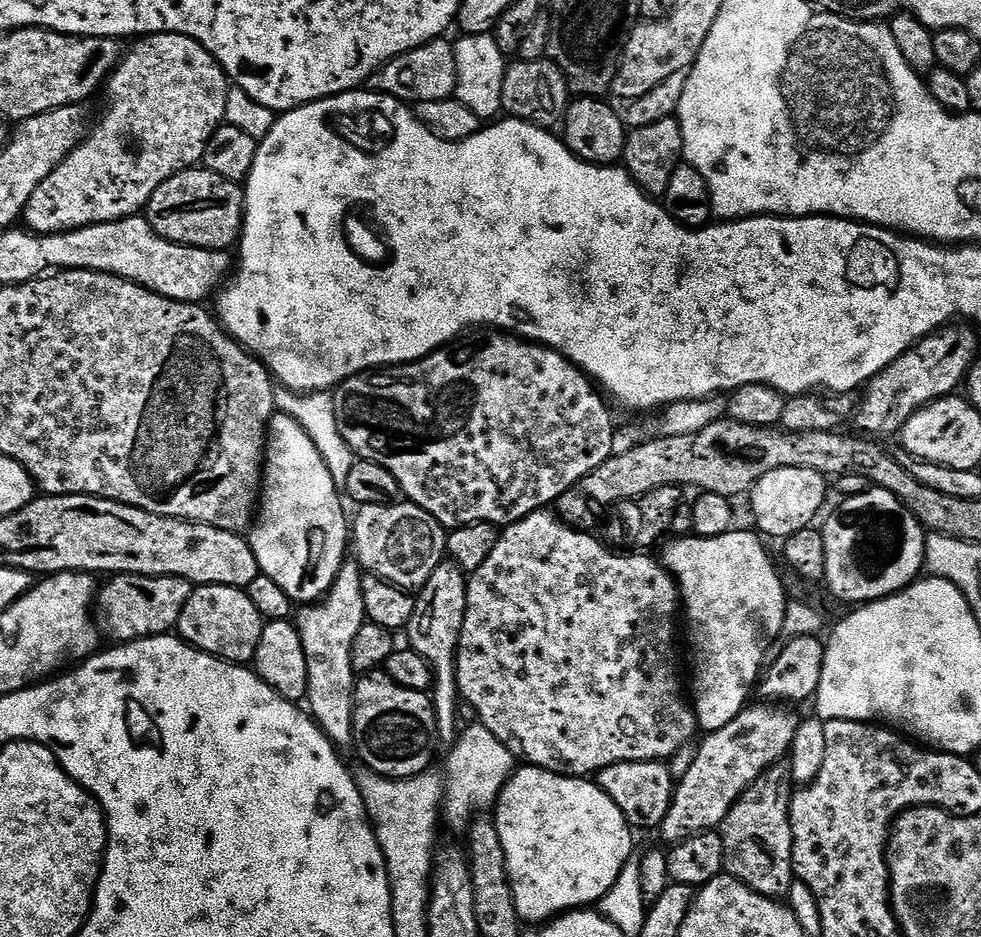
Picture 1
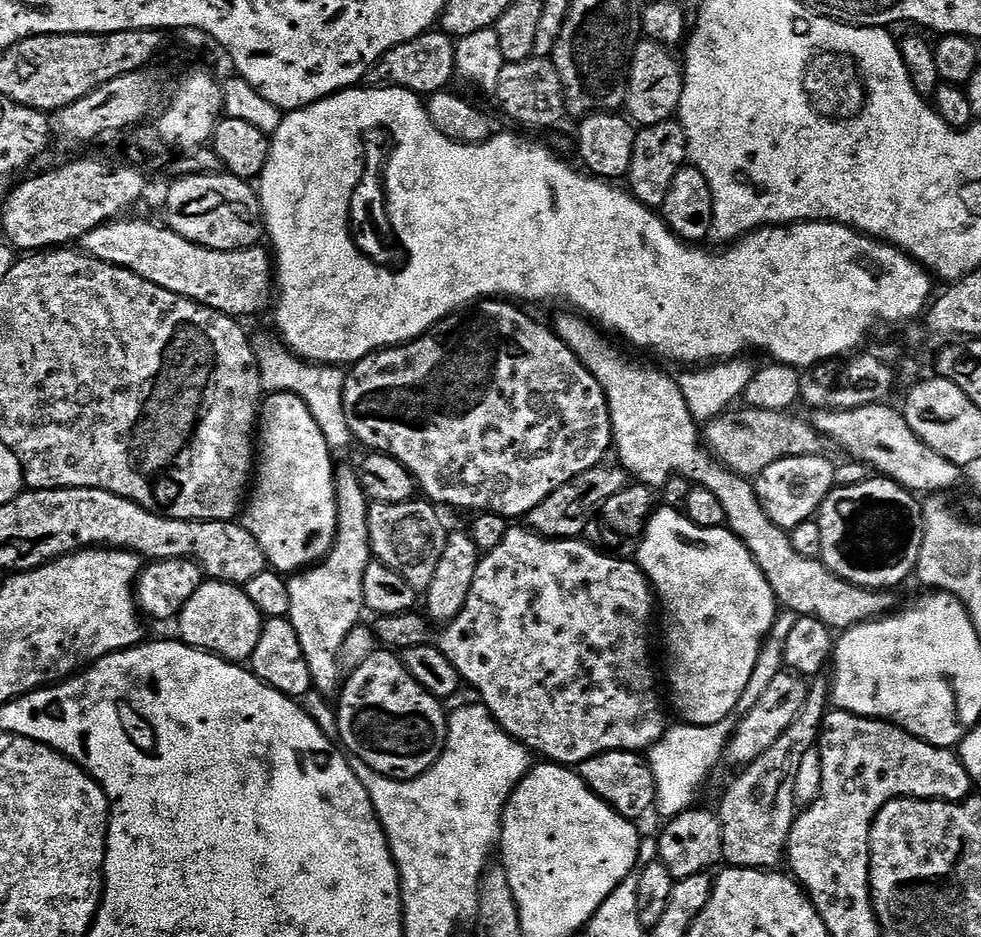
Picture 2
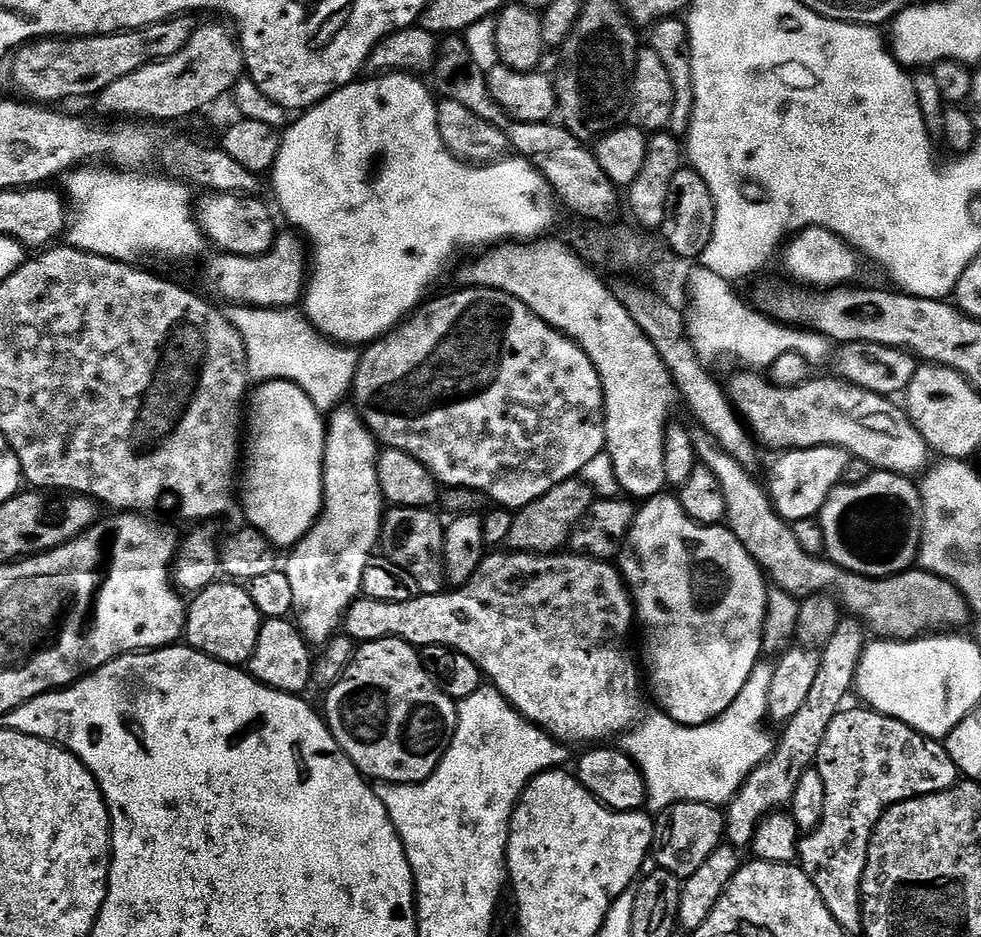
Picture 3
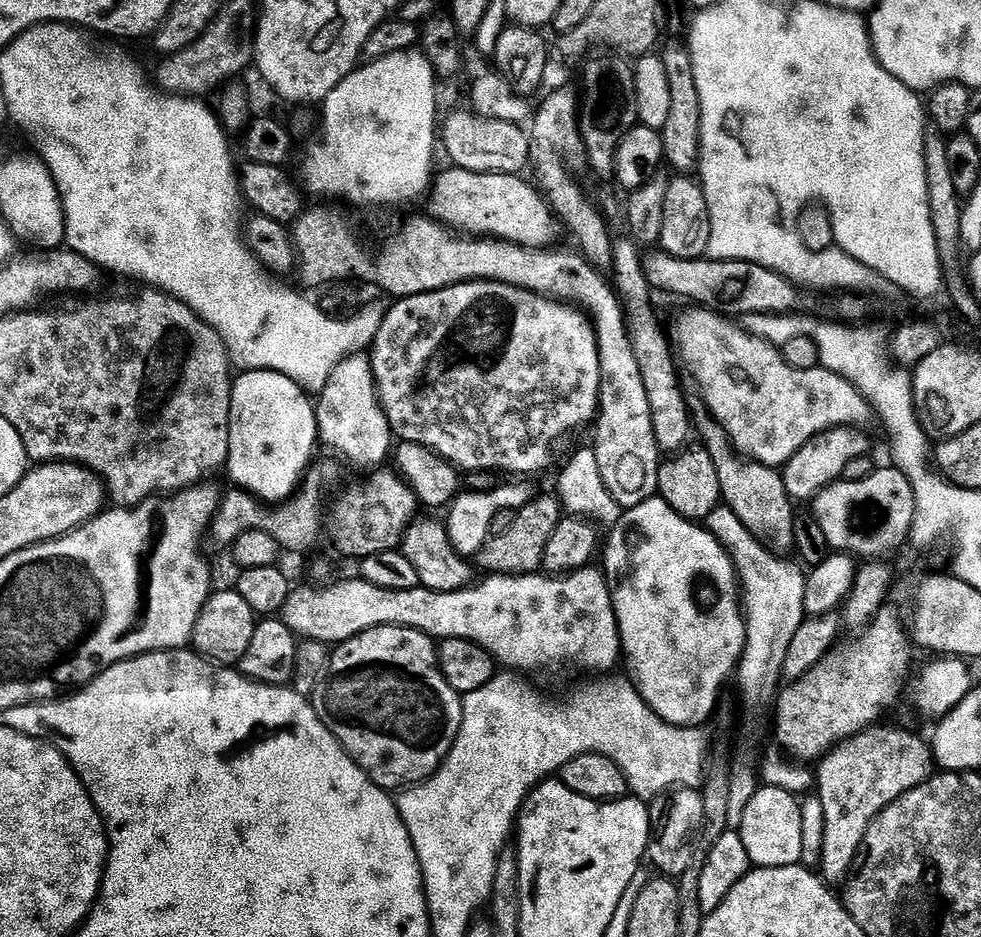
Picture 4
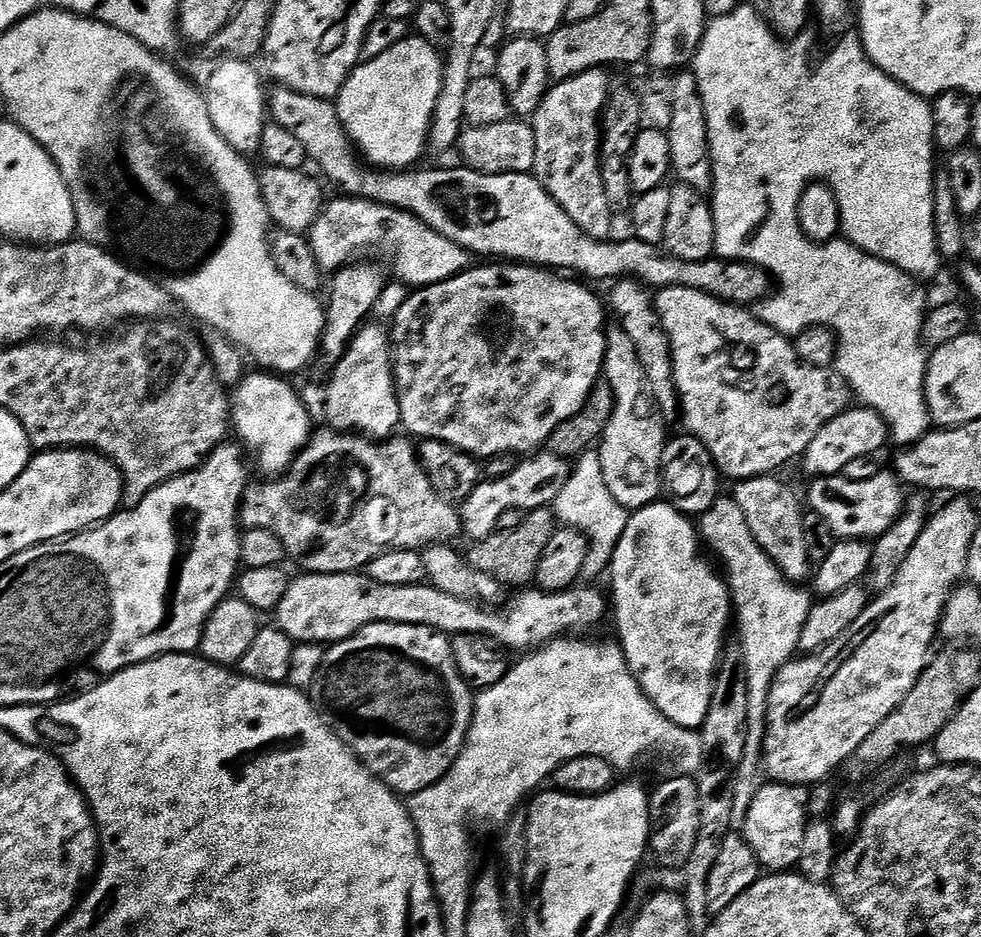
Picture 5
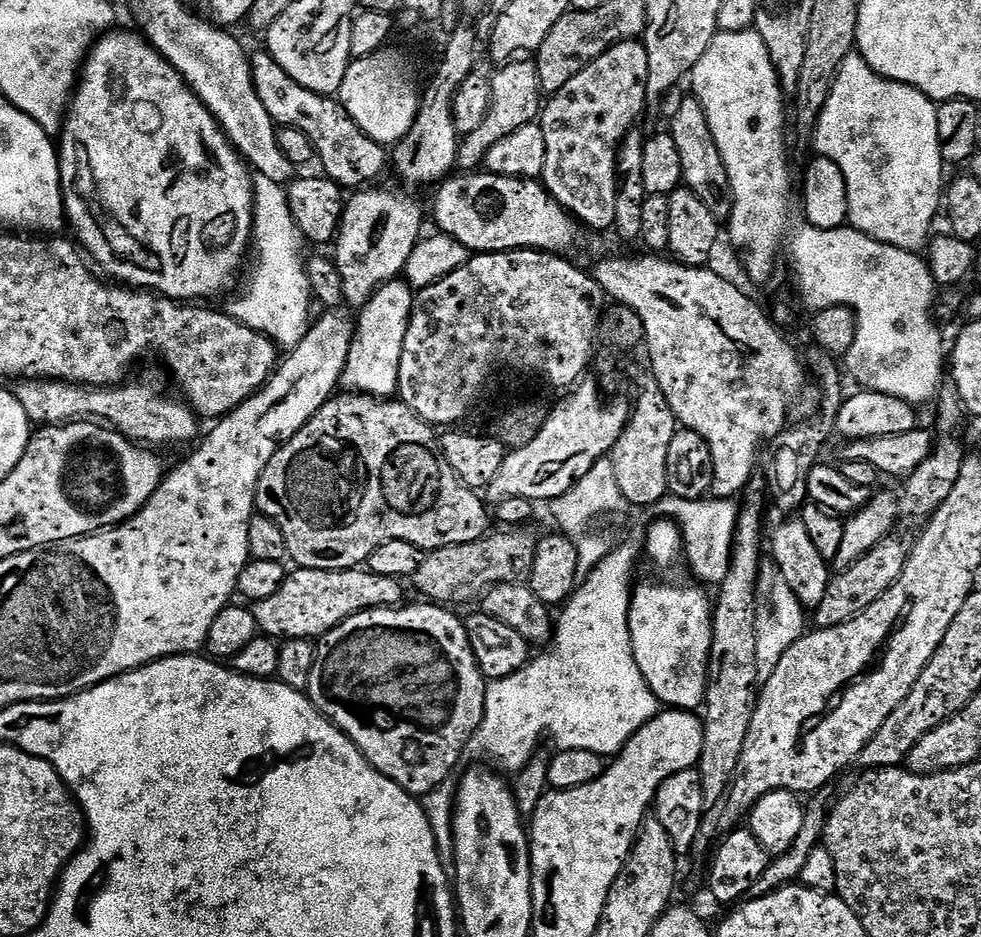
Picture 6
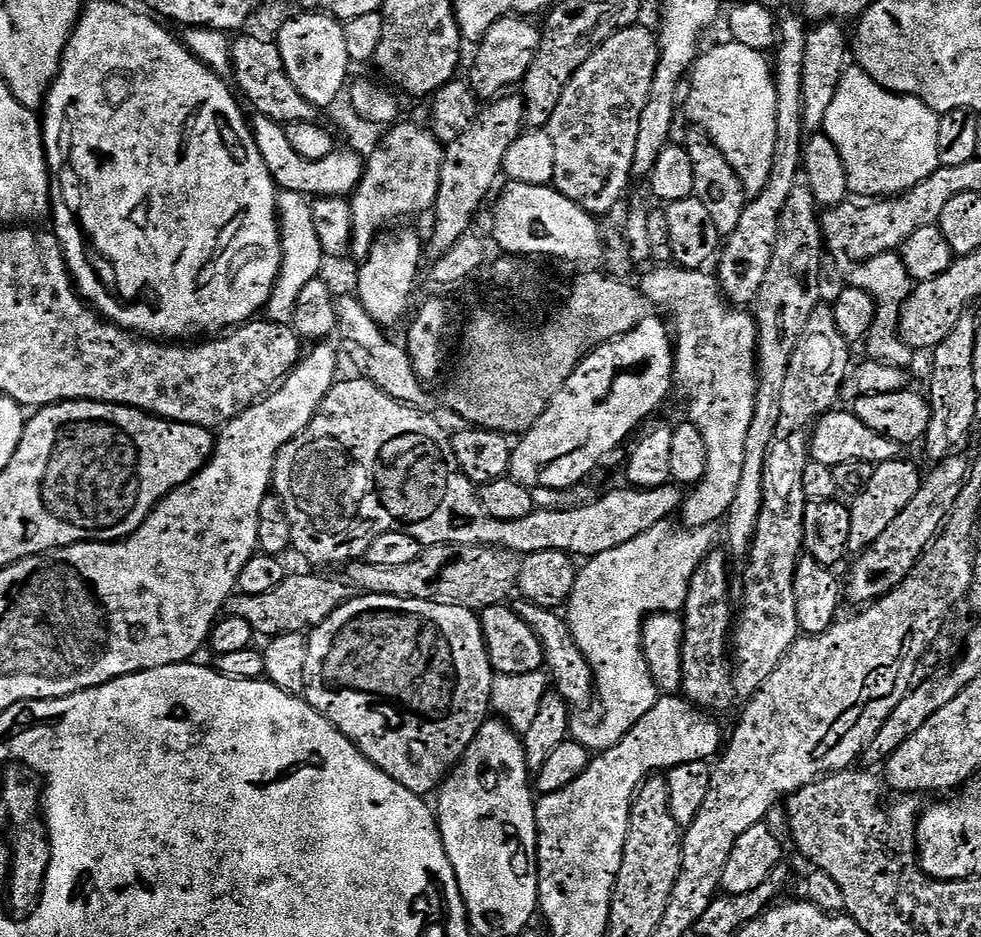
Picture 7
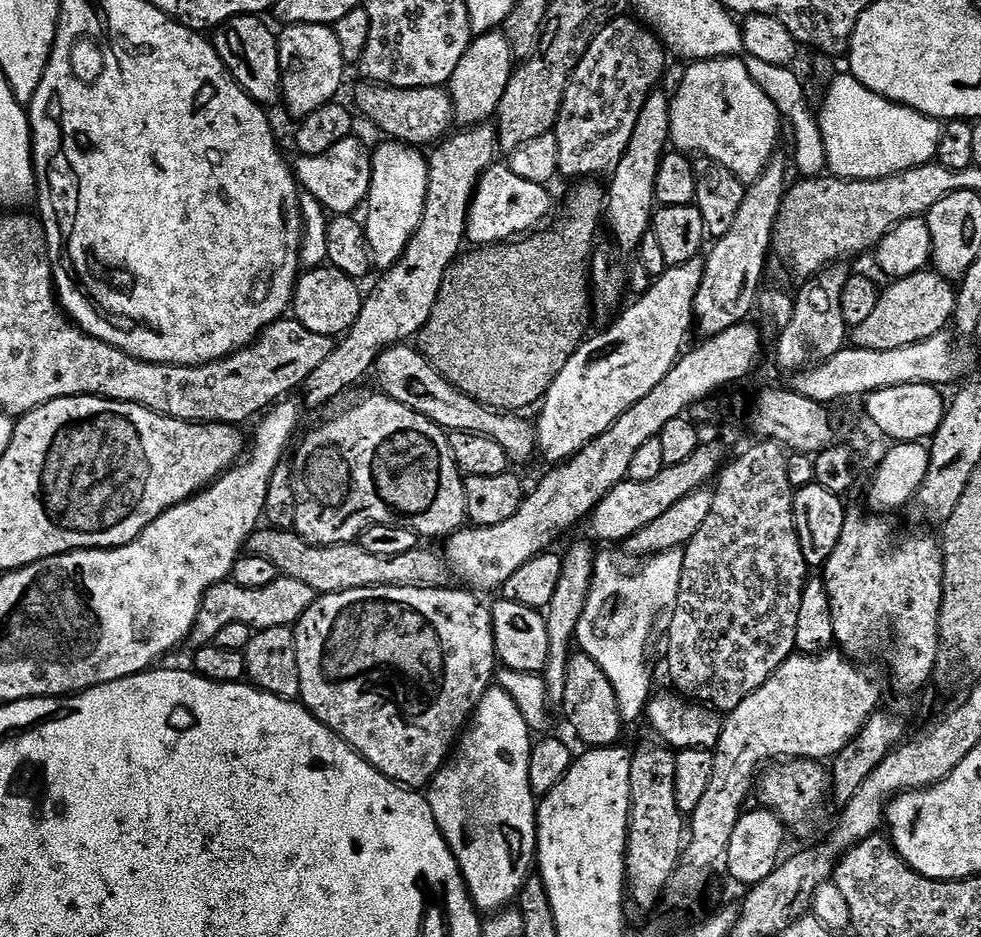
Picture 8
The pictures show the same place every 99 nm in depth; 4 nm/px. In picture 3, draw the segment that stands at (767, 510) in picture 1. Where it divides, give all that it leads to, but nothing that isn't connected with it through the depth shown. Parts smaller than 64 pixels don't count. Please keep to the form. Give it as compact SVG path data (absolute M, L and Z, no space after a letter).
M834 446L817 448L794 448L785 451L772 464L772 473L766 479L772 506L782 519L789 522L810 520L819 517L824 503L844 479L844 471L849 462L848 451Z

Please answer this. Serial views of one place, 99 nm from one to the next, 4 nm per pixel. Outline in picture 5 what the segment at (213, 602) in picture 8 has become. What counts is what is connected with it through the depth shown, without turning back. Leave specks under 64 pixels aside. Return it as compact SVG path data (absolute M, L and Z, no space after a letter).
M314 572L311 574L300 574L300 577L293 579L289 583L286 594L282 598L282 602L278 602L274 613L274 624L275 627L282 629L289 638L292 639L296 644L322 644L325 646L331 646L340 640L345 640L353 636L358 630L362 630L362 626L370 626L371 624L377 624L378 622L390 622L391 624L422 624L428 625L431 628L436 628L440 632L447 632L449 634L459 634L462 632L482 632L487 636L494 638L502 642L505 648L509 650L515 650L515 648L524 648L523 650L535 650L543 648L545 644L548 644L551 640L559 640L565 634L588 634L591 628L596 628L604 620L604 615L609 615L610 604L604 596L599 592L596 586L576 586L567 588L565 592L542 592L539 590L520 590L515 593L516 596L512 601L509 599L508 604L508 616L504 612L496 612L495 607L492 606L481 606L474 600L467 600L466 598L454 598L454 594L442 594L442 590L433 588L431 584L425 582L422 584L415 584L414 586L382 586L382 582L374 582L370 579L367 574L361 574L360 572L335 572L334 574L326 574L325 572Z

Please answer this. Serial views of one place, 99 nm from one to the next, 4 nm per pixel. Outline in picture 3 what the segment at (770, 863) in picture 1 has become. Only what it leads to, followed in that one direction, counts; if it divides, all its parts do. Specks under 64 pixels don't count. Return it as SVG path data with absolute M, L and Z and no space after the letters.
M841 619L838 630L834 630L834 638L830 638L820 652L818 675L810 695L806 697L806 703L799 708L798 714L794 714L794 718L783 725L781 732L784 733L778 736L771 754L755 768L750 778L746 778L746 782L736 791L736 796L726 805L726 840L733 848L747 849L760 823L777 810L791 805L798 778L802 778L807 768L815 765L818 746L822 746L822 738L826 738L826 726L834 722L834 718L845 707L844 699L848 692L850 696L853 691L858 662L869 643L869 633L861 620Z

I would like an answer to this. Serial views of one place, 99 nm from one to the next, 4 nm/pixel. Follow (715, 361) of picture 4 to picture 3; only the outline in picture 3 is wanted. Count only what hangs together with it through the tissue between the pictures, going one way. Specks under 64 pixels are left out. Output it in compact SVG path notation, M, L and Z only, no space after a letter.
M740 370L737 373L737 376L726 384L726 391L737 413L742 417L753 437L763 447L765 444L768 448L780 448L776 450L817 448L818 446L844 448L848 451L849 457L870 462L873 470L896 472L899 476L909 478L919 477L929 467L928 444L908 419L907 411L901 405L900 408L896 405L895 399L879 396L870 390L862 390L858 386L835 378L827 378L828 380L813 378L802 386L783 388L773 384L767 375L756 370Z

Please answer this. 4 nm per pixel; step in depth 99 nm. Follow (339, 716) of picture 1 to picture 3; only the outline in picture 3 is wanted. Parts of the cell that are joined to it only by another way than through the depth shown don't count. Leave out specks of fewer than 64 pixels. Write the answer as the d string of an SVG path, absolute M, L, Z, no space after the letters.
M341 406L327 417L324 437L324 509L316 519L316 525L287 553L288 561L282 564L286 578L290 578L290 590L294 593L294 623L309 645L323 646L328 639L337 635L348 608L361 595L366 566L381 543L386 501L378 482L376 460L380 454L376 437L364 424L355 407Z

